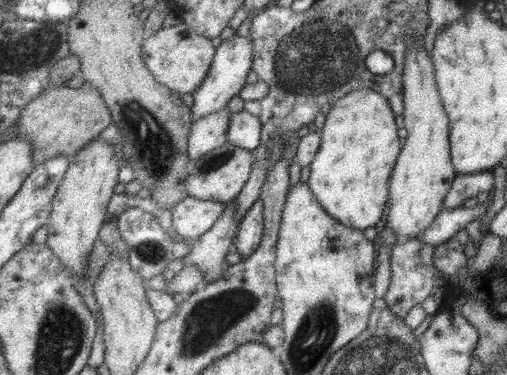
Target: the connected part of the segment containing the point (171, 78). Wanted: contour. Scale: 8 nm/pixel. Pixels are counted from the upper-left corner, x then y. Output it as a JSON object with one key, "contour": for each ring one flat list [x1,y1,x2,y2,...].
{"contour":[[183,21,173,26,160,27,156,32,147,35,140,45,140,57,145,68,160,85,178,94,191,94,201,84,216,49,209,38,197,34]]}

